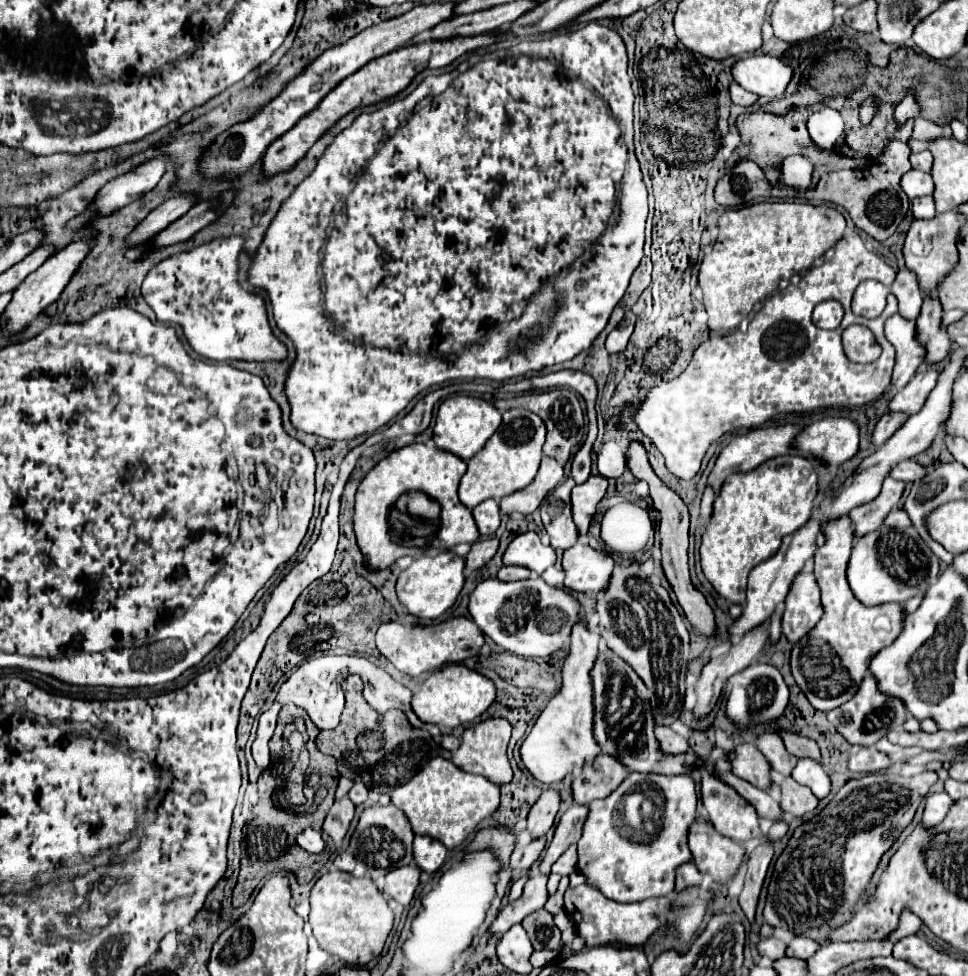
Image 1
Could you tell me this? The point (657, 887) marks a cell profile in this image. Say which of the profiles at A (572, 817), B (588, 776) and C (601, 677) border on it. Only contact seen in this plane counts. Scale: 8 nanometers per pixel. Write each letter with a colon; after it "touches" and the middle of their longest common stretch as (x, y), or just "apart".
A: touches (583, 824)
B: touches (611, 792)
C: touches (658, 773)

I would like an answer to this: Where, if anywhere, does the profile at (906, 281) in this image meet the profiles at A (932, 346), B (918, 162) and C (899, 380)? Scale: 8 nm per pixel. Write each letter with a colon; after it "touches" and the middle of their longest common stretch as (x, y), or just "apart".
A: touches (920, 309)
B: apart
C: touches (905, 317)

